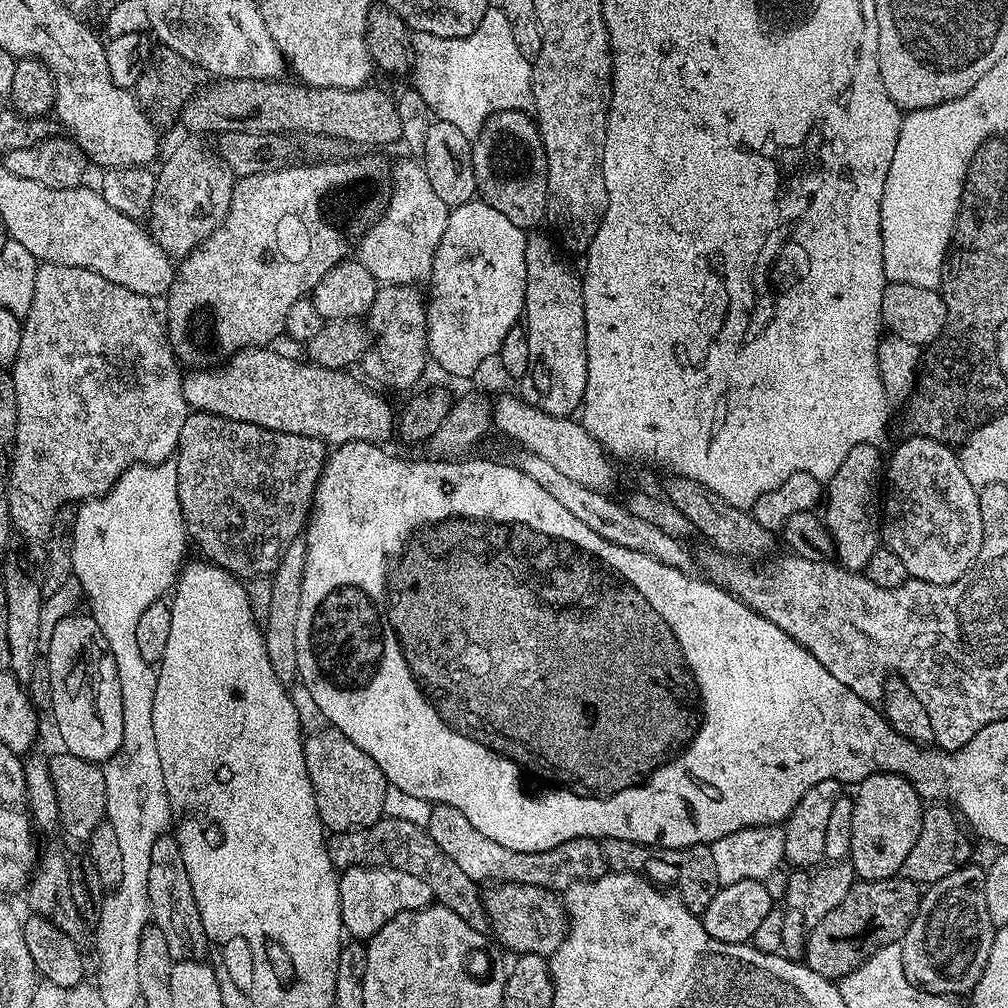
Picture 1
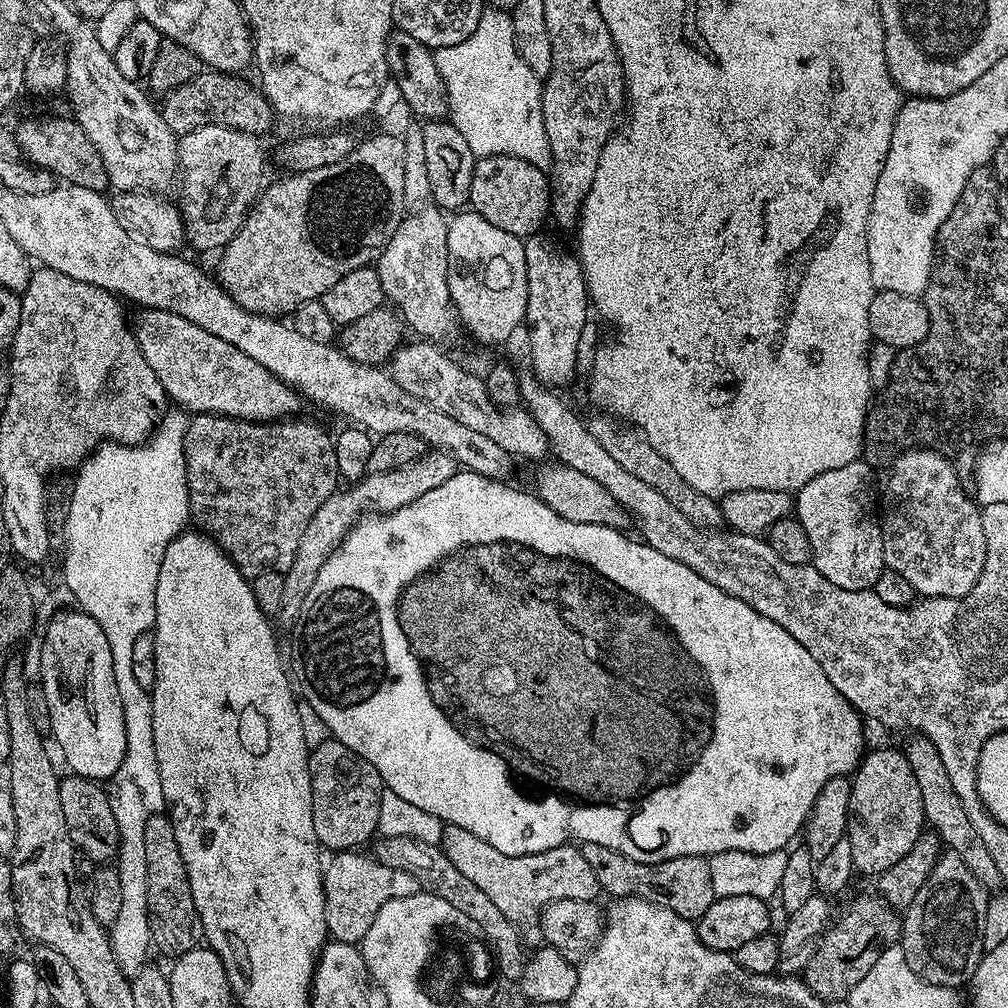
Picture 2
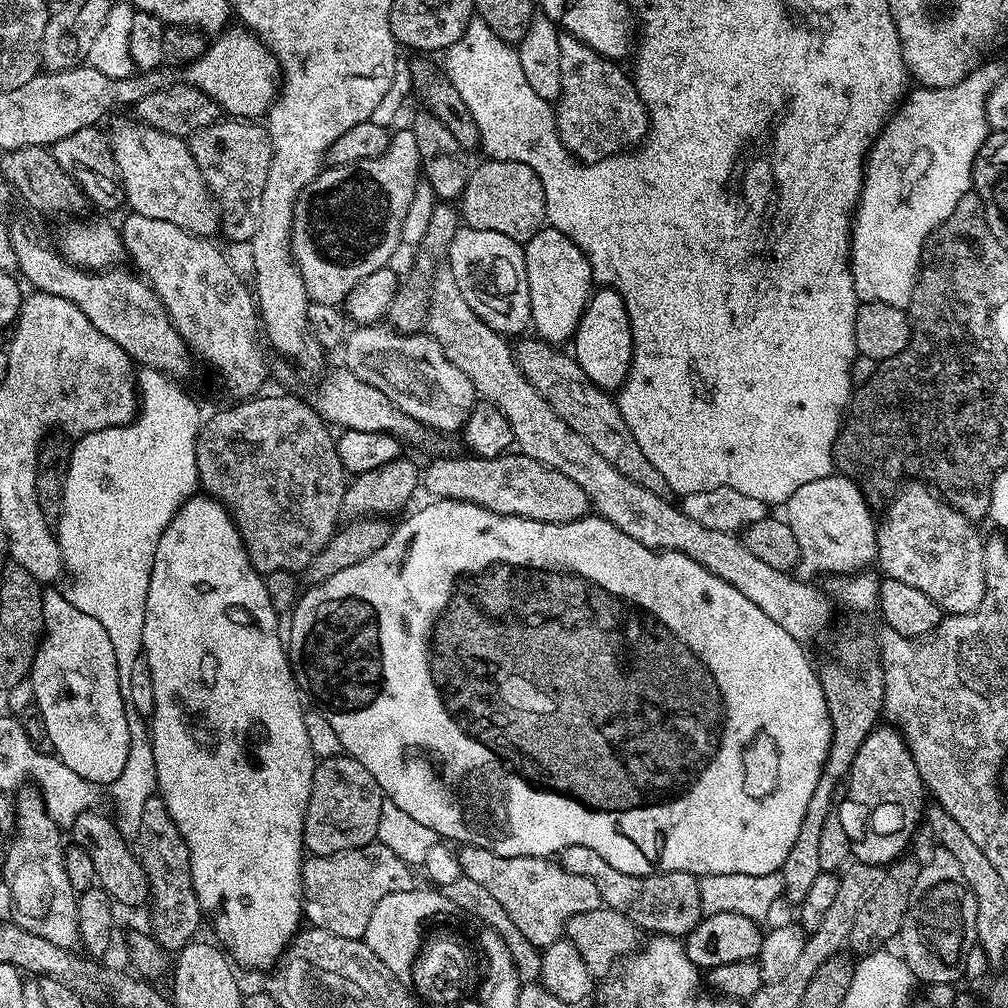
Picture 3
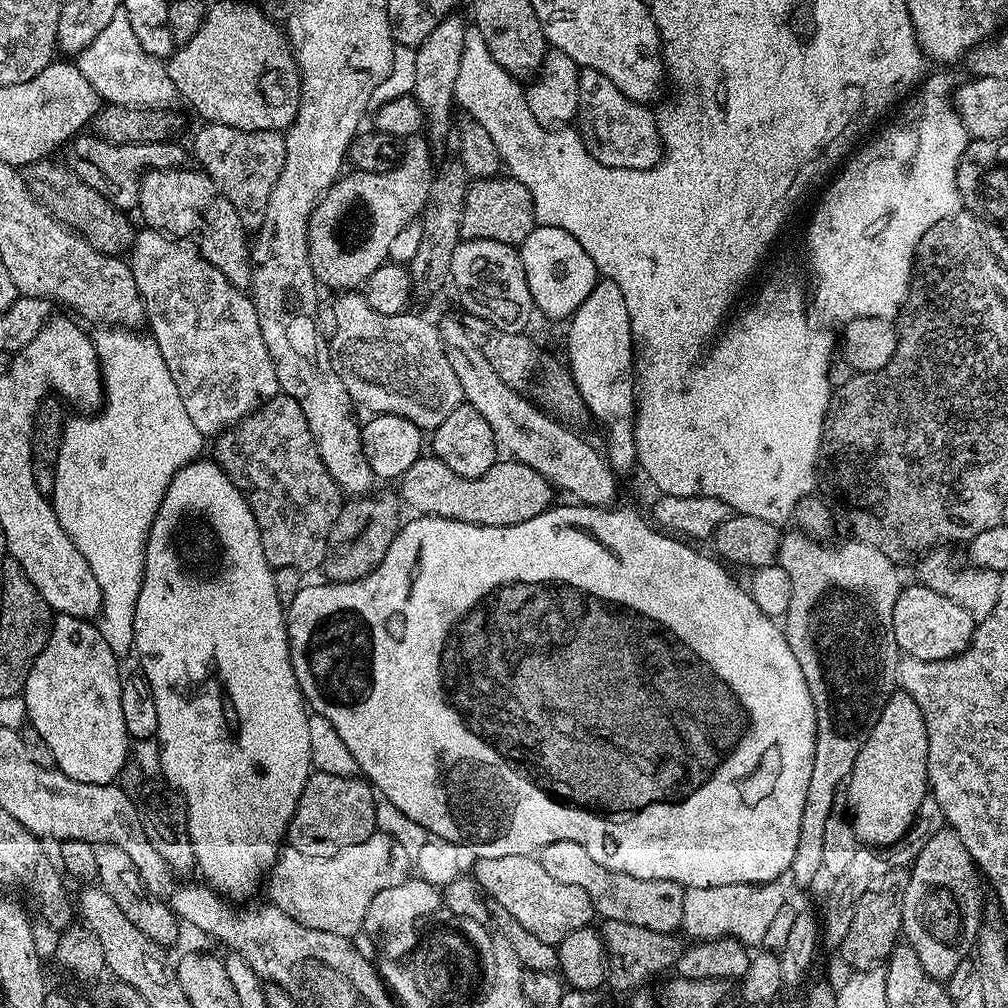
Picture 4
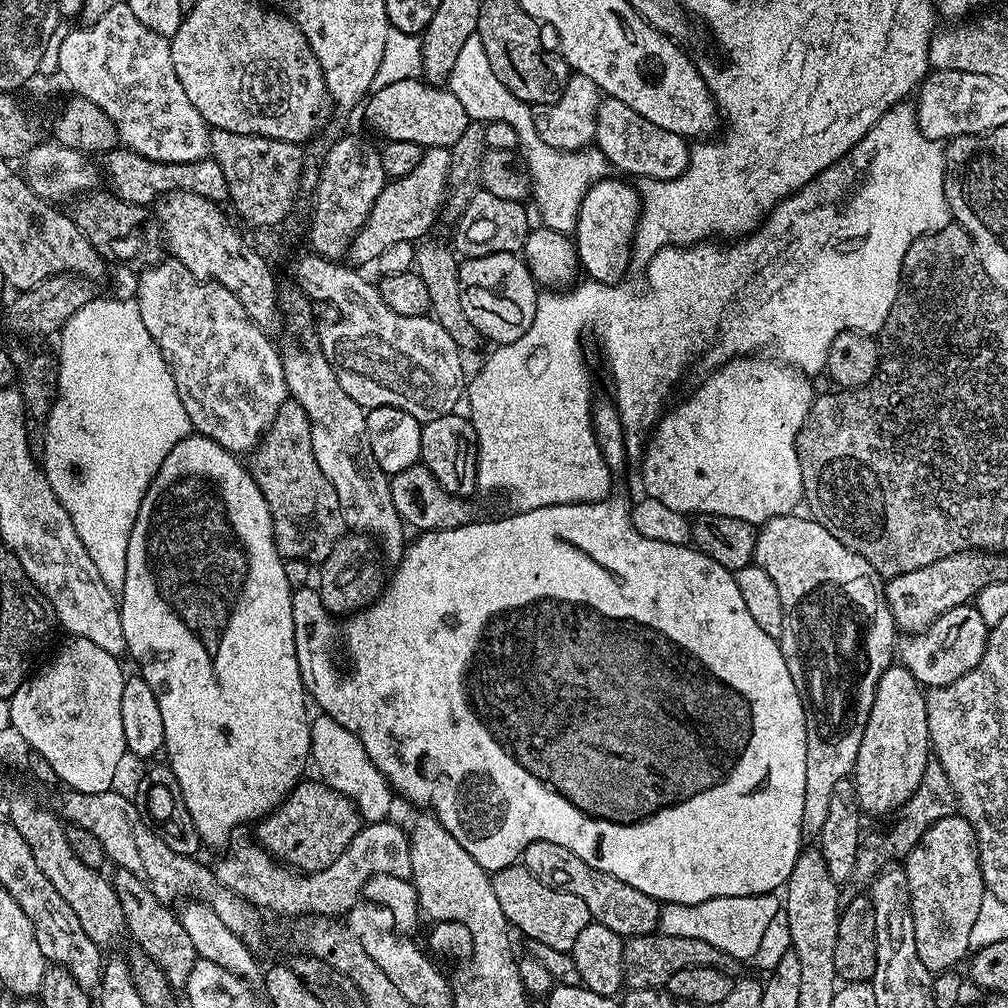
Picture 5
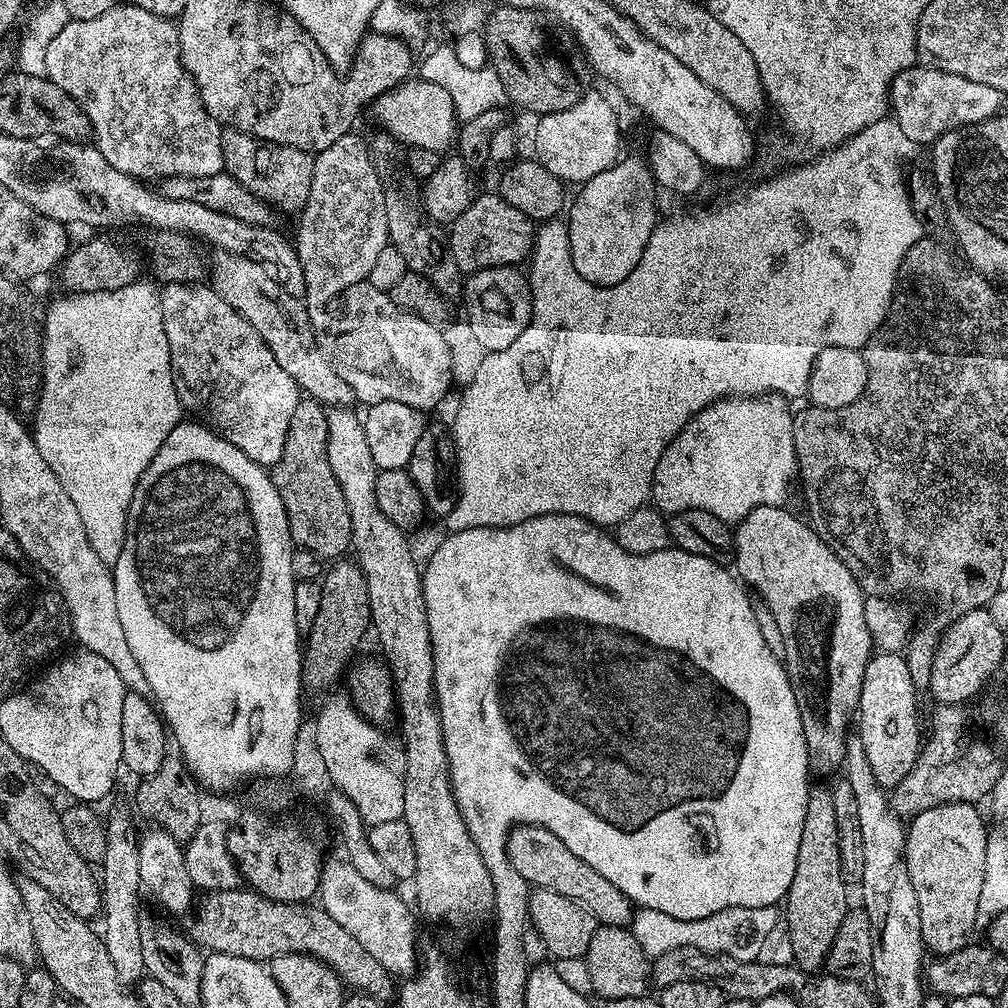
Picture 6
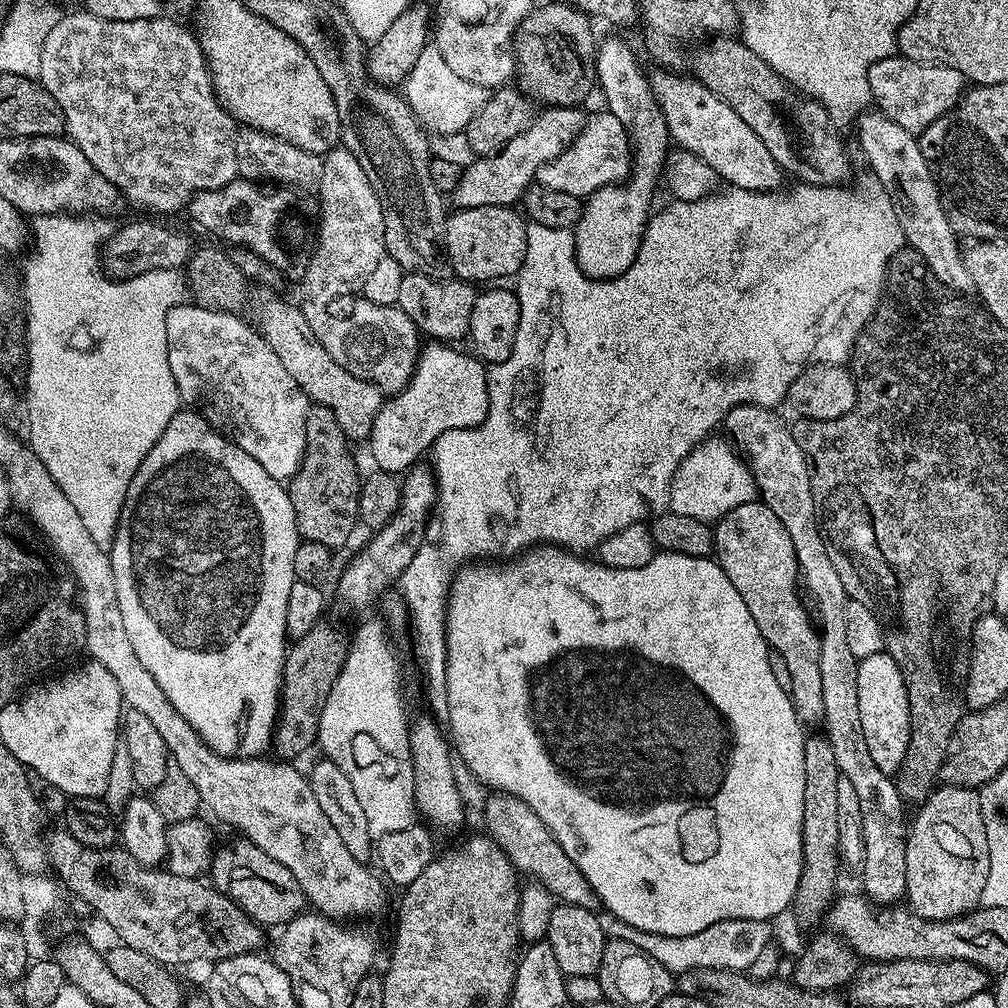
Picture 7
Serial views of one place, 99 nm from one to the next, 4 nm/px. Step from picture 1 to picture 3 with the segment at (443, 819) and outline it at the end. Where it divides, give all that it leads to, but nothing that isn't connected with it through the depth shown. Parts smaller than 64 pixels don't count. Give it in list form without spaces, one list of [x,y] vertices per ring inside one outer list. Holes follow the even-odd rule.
[[[473,844],[463,845],[458,852],[460,871],[466,878],[478,882],[502,905],[502,910],[514,918],[518,930],[538,949],[549,948],[565,935],[574,914],[601,908],[598,886],[582,874],[572,874],[555,859],[546,856],[503,856]]]

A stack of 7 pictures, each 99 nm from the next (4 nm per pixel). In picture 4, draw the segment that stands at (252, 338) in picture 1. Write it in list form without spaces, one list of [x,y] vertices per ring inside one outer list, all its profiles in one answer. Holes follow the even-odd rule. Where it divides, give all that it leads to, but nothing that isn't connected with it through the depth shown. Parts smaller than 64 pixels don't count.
[[[427,135],[407,137],[404,156],[394,170],[382,174],[352,170],[329,186],[314,206],[308,223],[308,253],[317,285],[356,290],[388,260],[390,245],[407,224],[423,213],[434,175]]]

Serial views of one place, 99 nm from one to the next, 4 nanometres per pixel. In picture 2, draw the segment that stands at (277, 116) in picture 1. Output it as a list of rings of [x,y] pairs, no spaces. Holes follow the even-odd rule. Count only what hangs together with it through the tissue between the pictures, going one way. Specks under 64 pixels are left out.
[[[202,70],[190,82],[178,86],[163,97],[164,105],[158,111],[175,132],[177,137],[185,136],[190,130],[198,130],[198,126],[226,126],[234,130],[248,132],[252,136],[263,137],[264,132],[272,128],[274,113],[272,104],[255,83],[247,84],[239,75],[215,70]]]

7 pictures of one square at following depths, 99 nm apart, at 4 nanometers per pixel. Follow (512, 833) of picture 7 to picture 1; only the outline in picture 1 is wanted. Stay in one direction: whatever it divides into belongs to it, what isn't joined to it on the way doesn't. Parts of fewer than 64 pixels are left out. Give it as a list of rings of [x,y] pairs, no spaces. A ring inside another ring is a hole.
[[[604,838],[600,840],[600,849],[608,872],[635,872],[653,884],[671,890],[697,914],[704,913],[706,906],[714,902],[714,894],[722,887],[714,870],[714,854],[707,844],[695,844],[689,848],[653,848],[626,838]]]

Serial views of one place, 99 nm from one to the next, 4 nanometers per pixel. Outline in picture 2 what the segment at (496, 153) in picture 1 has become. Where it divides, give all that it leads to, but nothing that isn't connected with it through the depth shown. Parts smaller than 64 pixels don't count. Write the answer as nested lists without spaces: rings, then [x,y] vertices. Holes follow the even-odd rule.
[[[485,156],[477,159],[472,175],[472,196],[478,198],[474,206],[482,206],[480,215],[487,212],[530,214],[542,210],[538,227],[543,229],[550,216],[550,180],[545,169],[526,162],[521,156]]]

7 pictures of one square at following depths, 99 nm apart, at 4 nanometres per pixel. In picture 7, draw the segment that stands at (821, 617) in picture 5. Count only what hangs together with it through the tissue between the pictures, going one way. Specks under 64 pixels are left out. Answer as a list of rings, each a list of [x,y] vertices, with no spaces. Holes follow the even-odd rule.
[[[755,499],[749,504],[734,506],[734,510],[715,521],[714,535],[716,563],[726,578],[734,582],[734,590],[742,594],[742,602],[746,602],[754,622],[758,622],[758,630],[762,638],[767,640],[769,649],[782,654],[786,662],[790,673],[788,692],[796,717],[800,719],[801,725],[819,725],[824,718],[822,670],[819,669],[820,633],[798,591],[800,567],[794,554],[794,542],[790,542],[790,534],[786,534],[786,526],[778,522],[774,510]]]

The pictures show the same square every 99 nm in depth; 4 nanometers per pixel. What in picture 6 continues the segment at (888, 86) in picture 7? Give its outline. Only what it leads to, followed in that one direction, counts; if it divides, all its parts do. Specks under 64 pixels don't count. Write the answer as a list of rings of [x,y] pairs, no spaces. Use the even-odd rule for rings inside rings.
[[[913,66],[902,70],[902,74],[898,74],[888,87],[891,119],[898,122],[902,134],[906,134],[906,138],[916,146],[930,146],[939,136],[950,130],[989,120],[1000,111],[1005,100],[1005,93],[994,90],[994,86],[970,82],[970,78],[927,66]]]

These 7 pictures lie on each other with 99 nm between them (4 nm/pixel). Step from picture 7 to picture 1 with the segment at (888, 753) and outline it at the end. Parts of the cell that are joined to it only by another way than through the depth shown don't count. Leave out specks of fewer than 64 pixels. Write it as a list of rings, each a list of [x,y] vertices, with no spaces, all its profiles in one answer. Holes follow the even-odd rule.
[[[873,772],[855,785],[854,822],[850,834],[850,863],[860,880],[890,880],[899,873],[906,854],[918,842],[925,805],[912,783],[896,772]]]

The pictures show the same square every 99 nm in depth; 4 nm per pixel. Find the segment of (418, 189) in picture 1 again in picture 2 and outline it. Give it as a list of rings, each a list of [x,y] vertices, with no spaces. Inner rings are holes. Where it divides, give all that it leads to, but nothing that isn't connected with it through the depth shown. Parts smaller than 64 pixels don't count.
[[[435,206],[409,211],[374,264],[385,297],[393,300],[405,325],[428,342],[452,340],[462,332],[448,285],[448,222],[449,217]]]

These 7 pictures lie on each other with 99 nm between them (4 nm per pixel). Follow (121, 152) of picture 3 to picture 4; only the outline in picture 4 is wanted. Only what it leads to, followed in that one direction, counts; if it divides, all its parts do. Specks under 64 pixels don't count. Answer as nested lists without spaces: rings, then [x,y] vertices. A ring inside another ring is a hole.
[[[185,166],[153,168],[145,172],[140,177],[138,212],[144,215],[143,223],[149,228],[172,238],[190,238],[204,260],[222,270],[236,288],[244,290],[251,285],[249,233],[245,232],[242,218],[238,218],[238,210],[234,210],[230,198],[220,193],[219,186],[203,170]]]

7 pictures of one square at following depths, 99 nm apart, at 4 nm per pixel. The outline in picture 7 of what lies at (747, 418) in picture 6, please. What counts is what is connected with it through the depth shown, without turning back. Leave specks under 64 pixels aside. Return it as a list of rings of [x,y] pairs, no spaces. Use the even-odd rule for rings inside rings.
[[[704,439],[694,450],[690,450],[690,454],[686,454],[668,487],[668,507],[671,511],[705,522],[718,521],[734,510],[734,506],[749,504],[758,496],[752,469],[737,455],[733,445],[727,439],[712,439]]]

